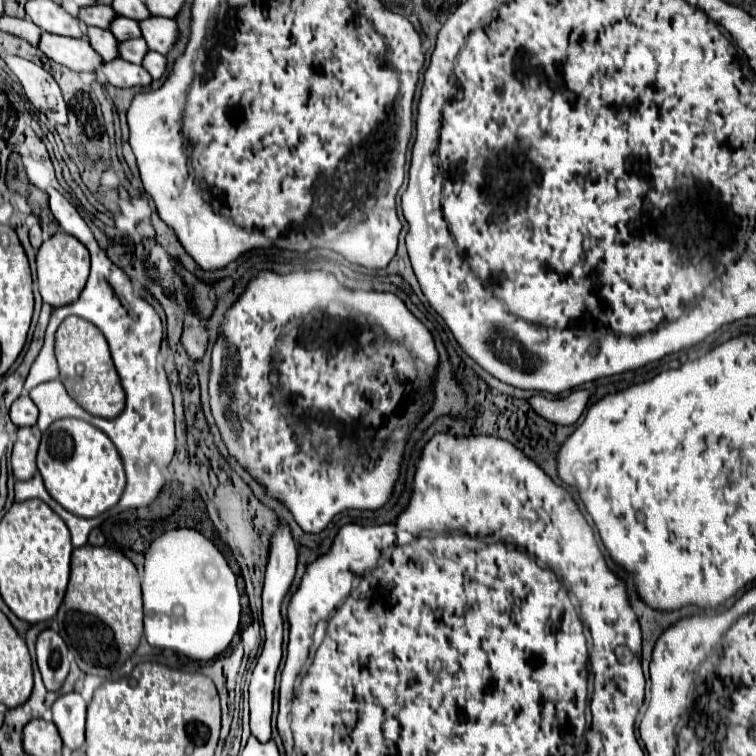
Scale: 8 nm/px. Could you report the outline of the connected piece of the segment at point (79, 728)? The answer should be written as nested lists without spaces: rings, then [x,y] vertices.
[[[66,693],[52,705],[52,721],[66,747],[80,749],[84,745],[84,719],[86,701],[80,693]]]

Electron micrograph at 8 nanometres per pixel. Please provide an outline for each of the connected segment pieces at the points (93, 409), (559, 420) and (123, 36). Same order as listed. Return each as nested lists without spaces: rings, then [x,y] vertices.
[[[66,317],[56,331],[56,359],[68,395],[90,415],[112,419],[124,409],[124,389],[100,329],[82,317]]]
[[[572,391],[568,397],[546,399],[542,395],[534,395],[528,403],[542,419],[556,423],[556,425],[574,425],[582,411],[590,401],[590,391]]]
[[[118,15],[112,23],[110,23],[110,33],[114,33],[114,37],[118,41],[126,41],[132,37],[140,37],[140,29],[138,23],[134,19],[126,19],[122,15]]]

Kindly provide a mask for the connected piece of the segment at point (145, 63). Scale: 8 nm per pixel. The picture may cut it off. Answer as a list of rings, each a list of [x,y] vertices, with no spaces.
[[[148,51],[146,57],[142,59],[142,67],[152,75],[152,79],[160,79],[166,67],[166,57],[156,51]]]

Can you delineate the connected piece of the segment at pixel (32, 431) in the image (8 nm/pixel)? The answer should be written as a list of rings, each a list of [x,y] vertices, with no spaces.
[[[20,427],[18,437],[12,449],[12,473],[18,481],[28,481],[36,475],[36,451],[40,445],[40,429],[34,427]]]

